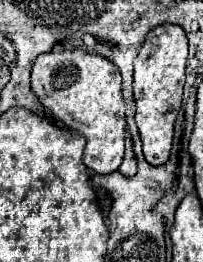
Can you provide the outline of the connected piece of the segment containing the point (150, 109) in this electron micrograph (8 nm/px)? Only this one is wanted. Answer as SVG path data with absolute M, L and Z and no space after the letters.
M159 25L153 29L135 59L135 81L133 95L137 107L137 127L143 141L143 155L149 165L161 167L169 159L173 143L173 127L181 107L181 95L185 85L185 63L187 63L187 37L179 25Z

